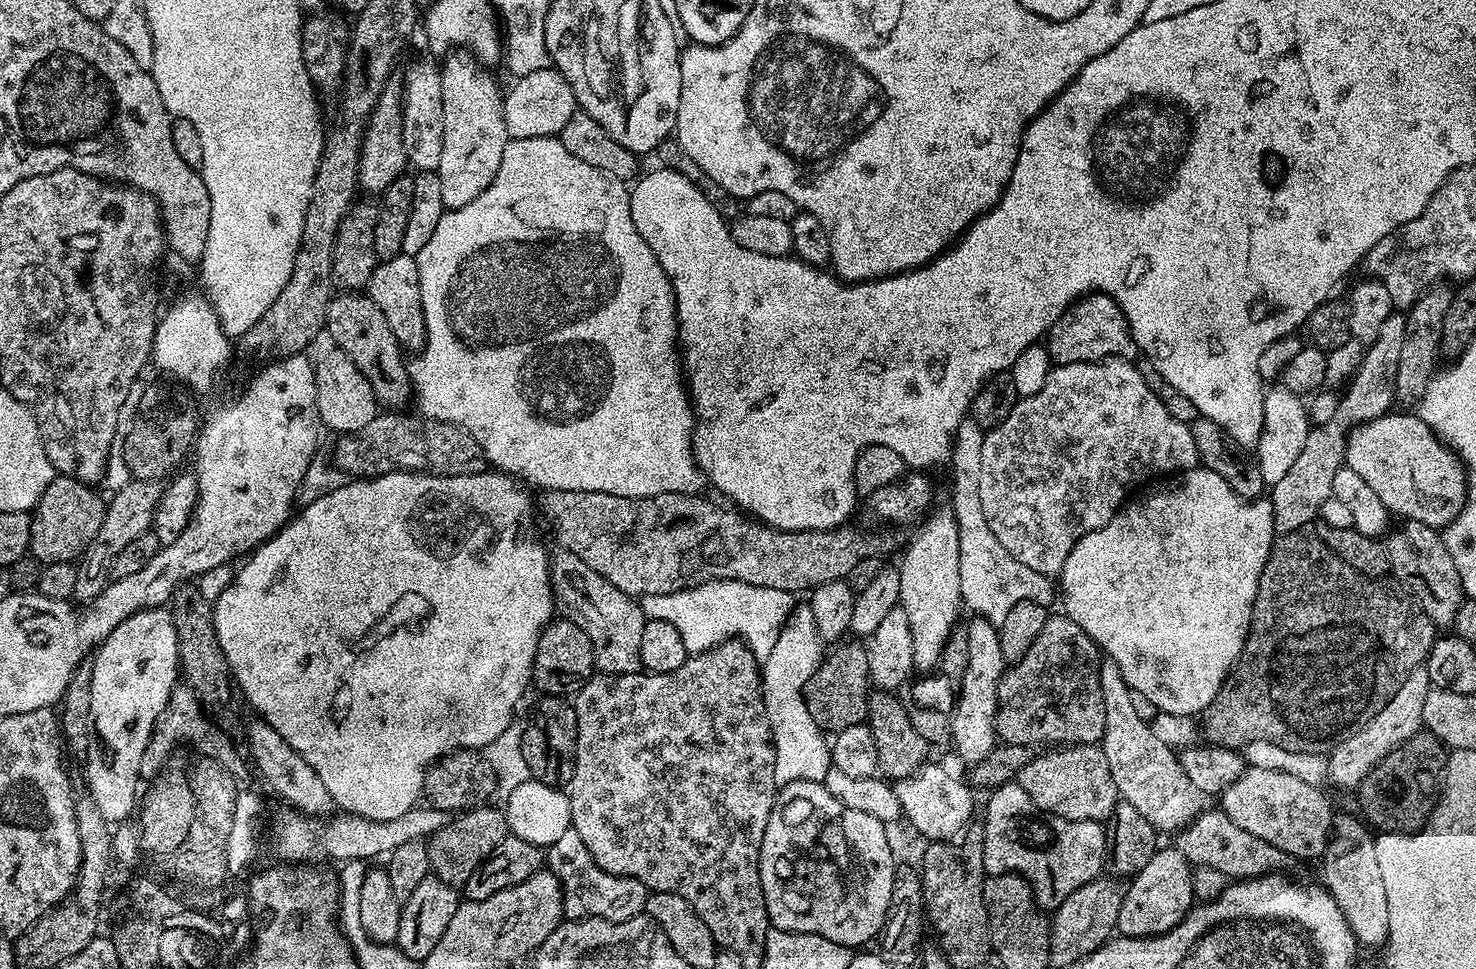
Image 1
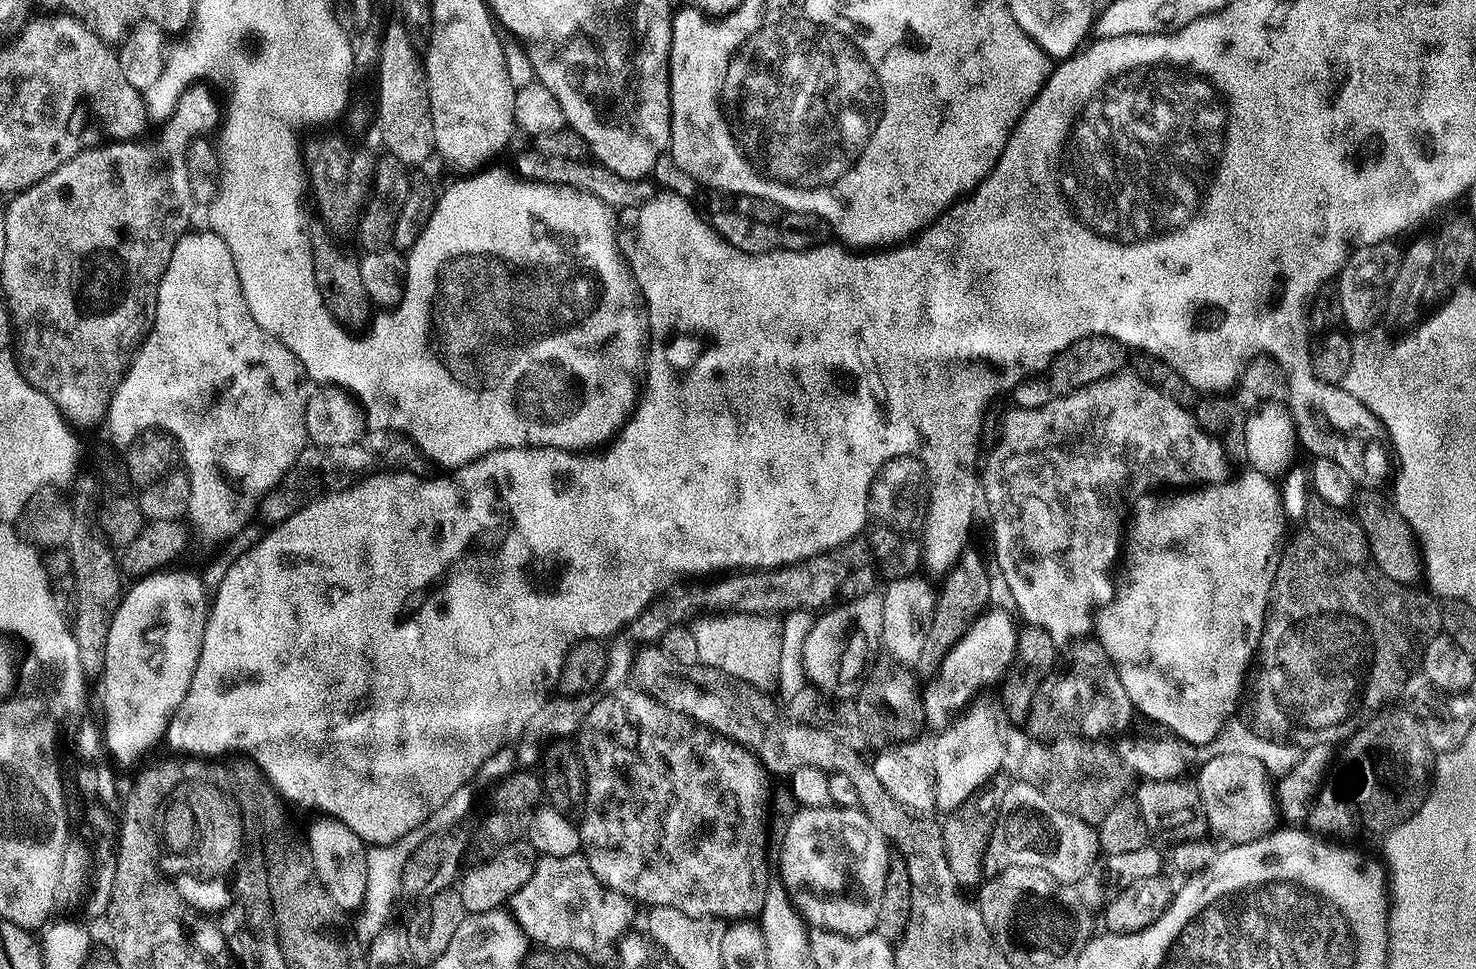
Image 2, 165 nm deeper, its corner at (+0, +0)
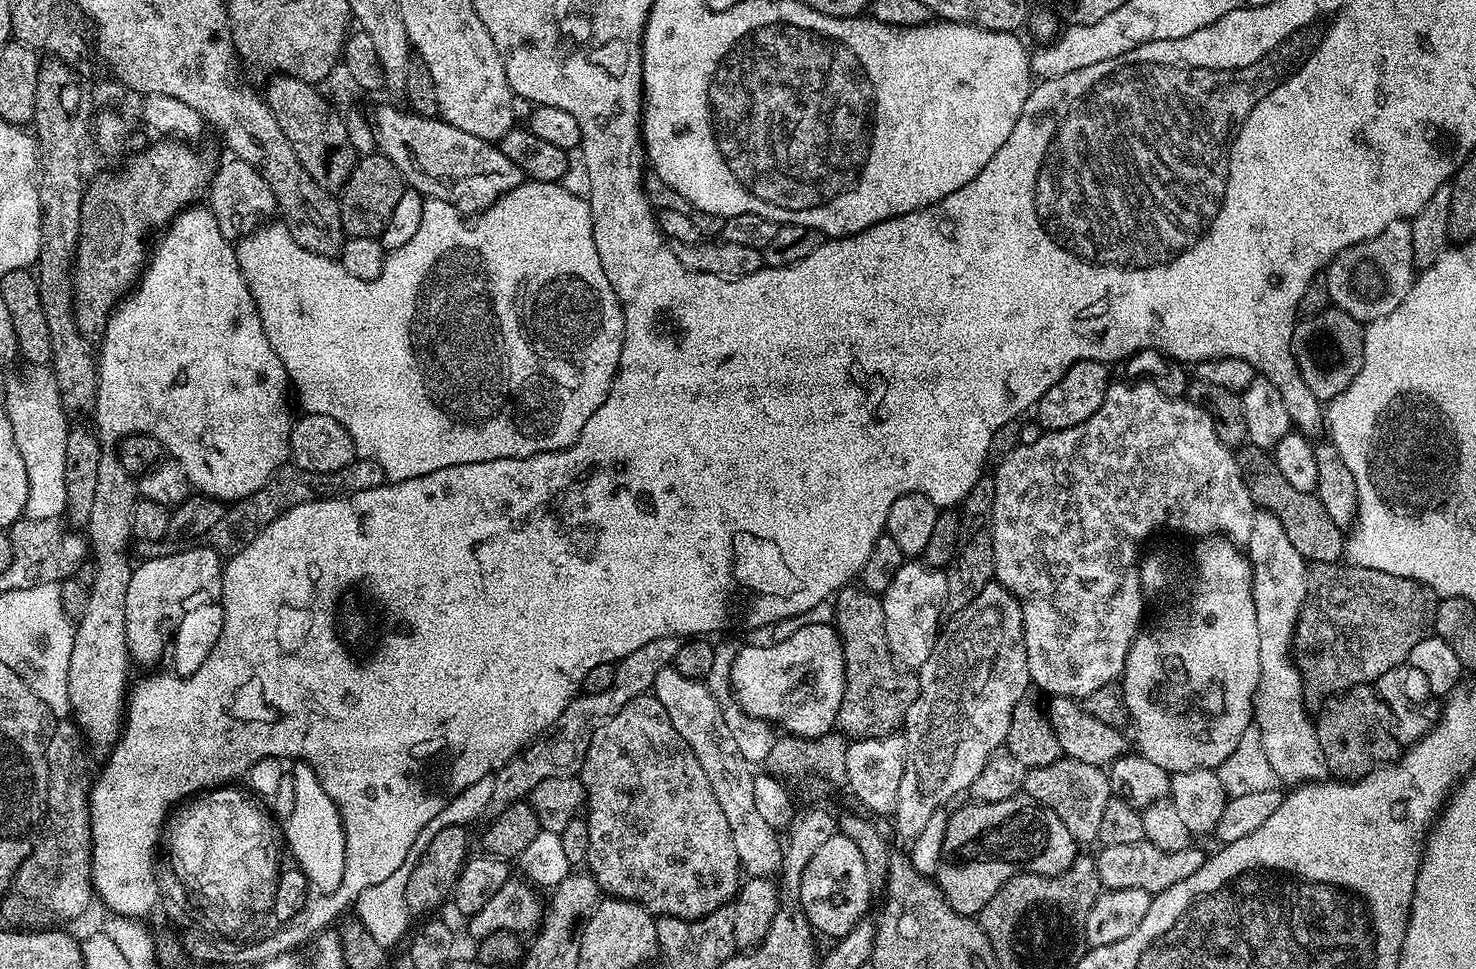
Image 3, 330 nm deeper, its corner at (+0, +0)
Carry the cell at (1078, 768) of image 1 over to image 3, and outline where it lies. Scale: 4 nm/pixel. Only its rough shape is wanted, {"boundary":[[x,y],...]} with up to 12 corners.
{"boundary":[[1067,758],[1027,769],[1022,792],[1081,845],[1113,799],[1101,765]]}

